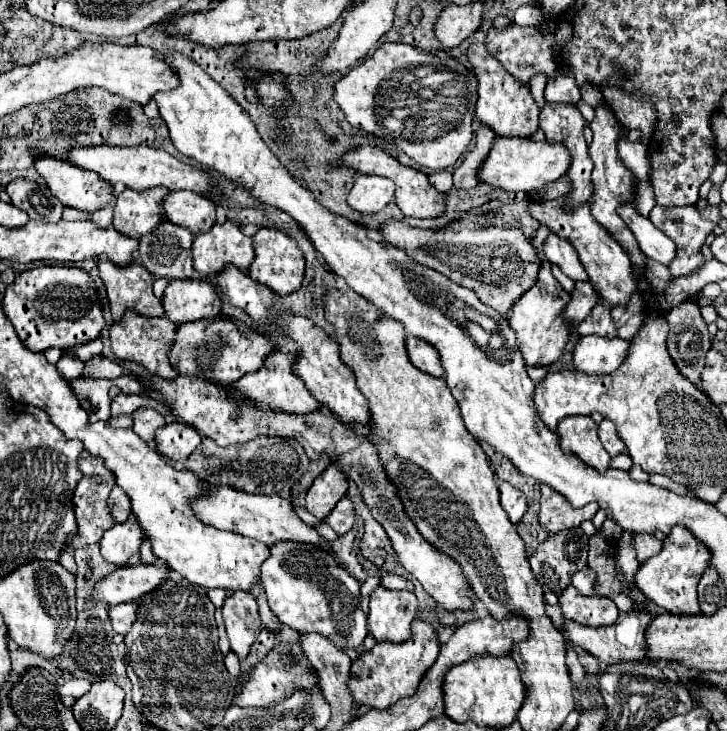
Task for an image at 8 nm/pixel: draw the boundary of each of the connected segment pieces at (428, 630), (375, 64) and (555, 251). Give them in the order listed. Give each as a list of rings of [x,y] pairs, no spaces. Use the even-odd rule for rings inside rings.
[[[415,619],[411,625],[411,637],[407,641],[377,641],[371,651],[365,651],[357,661],[353,661],[347,689],[357,705],[371,709],[389,709],[399,699],[411,697],[415,693],[421,677],[435,663],[437,655],[439,643],[433,627],[421,619]]]
[[[383,43],[371,57],[367,57],[359,67],[351,69],[345,77],[341,77],[335,83],[335,103],[343,109],[345,119],[349,121],[351,127],[393,141],[419,165],[431,171],[439,171],[453,167],[457,159],[467,151],[467,145],[471,143],[473,137],[471,123],[475,119],[475,105],[477,105],[477,77],[471,73],[471,69],[459,65],[459,61],[451,55],[421,53],[405,43]],[[393,117],[401,117],[401,125],[387,125],[391,123]]]
[[[549,231],[543,245],[543,253],[551,263],[557,263],[561,271],[569,275],[573,281],[587,281],[587,273],[579,261],[577,249],[565,237],[559,237],[557,233]]]

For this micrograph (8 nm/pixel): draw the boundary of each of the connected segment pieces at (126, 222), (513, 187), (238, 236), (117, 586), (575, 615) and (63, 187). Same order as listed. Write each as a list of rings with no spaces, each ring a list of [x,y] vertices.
[[[123,189],[115,201],[113,225],[119,233],[129,237],[143,237],[157,229],[163,221],[163,199],[167,189],[149,189],[149,193],[137,193],[133,189]]]
[[[497,137],[491,151],[477,171],[479,183],[487,183],[495,189],[503,189],[509,193],[531,193],[567,173],[569,167],[569,151],[563,145],[549,145],[547,141],[535,143],[531,139],[501,139]]]
[[[233,221],[215,223],[193,241],[193,265],[203,275],[213,275],[227,263],[247,269],[253,261],[253,241]]]
[[[161,561],[159,565],[145,565],[135,563],[121,569],[115,569],[107,577],[95,583],[93,587],[93,601],[119,605],[135,601],[137,597],[153,591],[169,577],[169,565]]]
[[[569,585],[559,595],[559,607],[567,619],[573,619],[581,625],[589,627],[601,627],[601,625],[613,625],[619,617],[617,605],[609,597],[585,597]]]
[[[39,157],[37,163],[35,163],[35,169],[41,177],[45,177],[53,197],[57,201],[61,201],[65,207],[71,207],[71,209],[79,209],[79,211],[87,211],[87,213],[93,213],[97,209],[103,209],[105,205],[111,203],[113,199],[113,185],[109,185],[109,181],[103,181],[97,173],[93,171],[85,171],[85,169],[79,169],[75,165],[69,165],[65,161],[59,161],[55,157]]]

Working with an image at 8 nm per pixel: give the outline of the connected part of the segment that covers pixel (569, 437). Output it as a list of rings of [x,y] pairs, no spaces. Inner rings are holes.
[[[565,417],[559,423],[557,433],[561,437],[561,449],[577,453],[577,457],[581,457],[597,471],[609,469],[611,457],[605,453],[597,437],[597,425],[591,417]]]

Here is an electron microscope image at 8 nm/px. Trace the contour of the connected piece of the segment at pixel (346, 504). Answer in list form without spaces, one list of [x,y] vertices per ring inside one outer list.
[[[345,495],[345,497],[335,505],[335,509],[329,513],[329,517],[325,519],[325,523],[329,523],[337,535],[345,535],[345,533],[353,527],[353,519],[355,519],[355,505],[353,505],[353,501]]]

